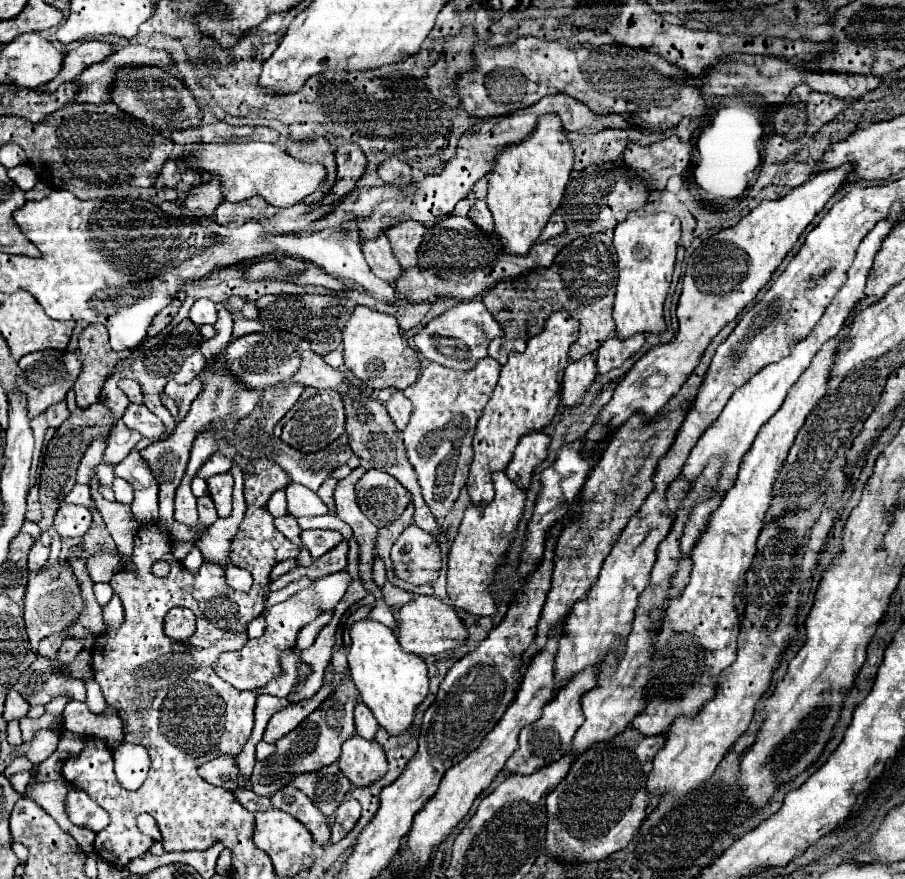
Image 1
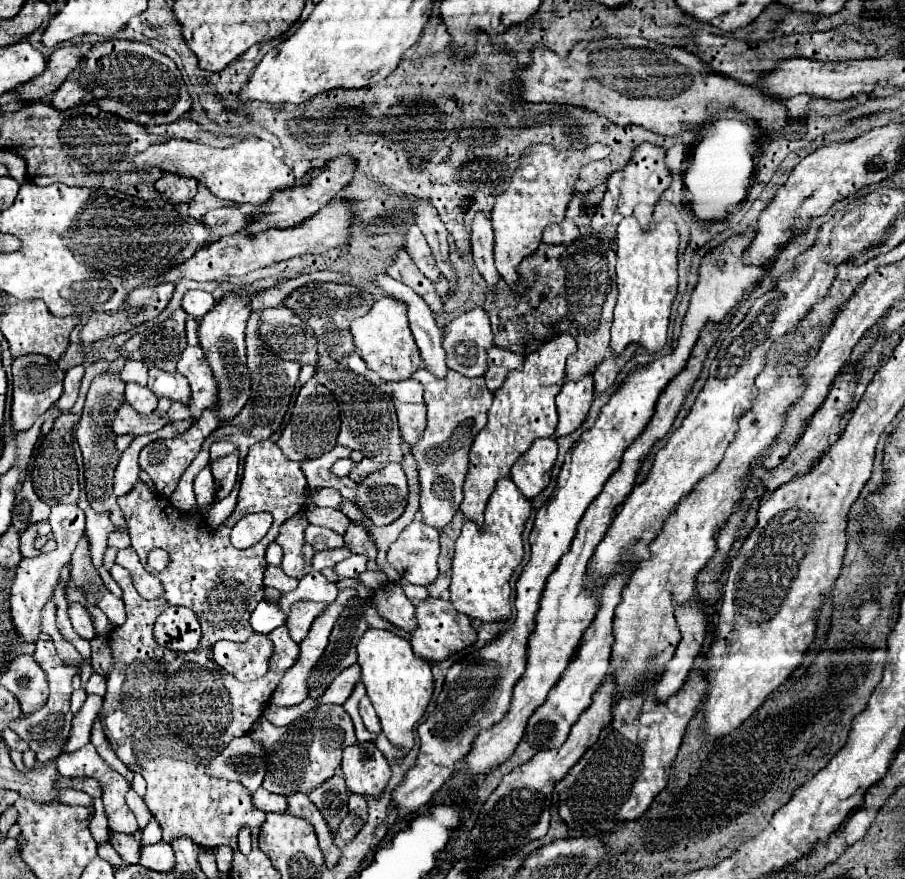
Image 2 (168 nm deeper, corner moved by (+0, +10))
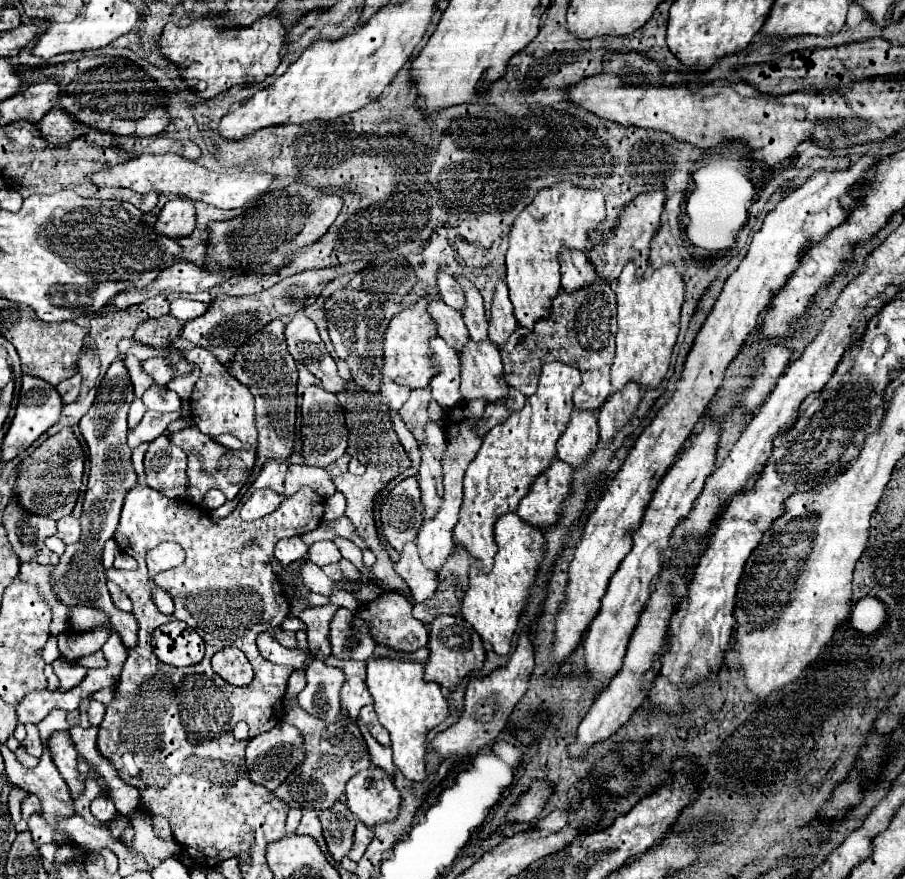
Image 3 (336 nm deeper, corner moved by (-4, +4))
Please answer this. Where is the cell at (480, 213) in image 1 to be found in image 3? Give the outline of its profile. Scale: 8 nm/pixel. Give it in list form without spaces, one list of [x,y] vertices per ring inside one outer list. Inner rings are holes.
[[[500,277],[494,297],[492,297],[492,315],[488,319],[488,337],[502,347],[508,339],[508,335],[516,329],[516,317],[512,313],[512,303],[508,299],[508,287],[504,277]]]

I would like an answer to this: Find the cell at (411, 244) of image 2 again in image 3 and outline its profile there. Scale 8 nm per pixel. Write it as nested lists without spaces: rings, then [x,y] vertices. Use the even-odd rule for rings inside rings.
[[[438,271],[436,275],[436,285],[440,289],[440,295],[444,299],[444,303],[448,303],[454,309],[462,309],[464,307],[464,291],[462,287],[456,283],[456,279],[444,271]]]

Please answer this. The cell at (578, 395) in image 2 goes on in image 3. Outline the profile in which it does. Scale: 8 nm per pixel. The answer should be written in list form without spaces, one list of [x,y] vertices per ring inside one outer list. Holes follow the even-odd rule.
[[[572,409],[566,431],[558,439],[558,457],[572,467],[586,461],[598,443],[598,421],[592,411]]]

